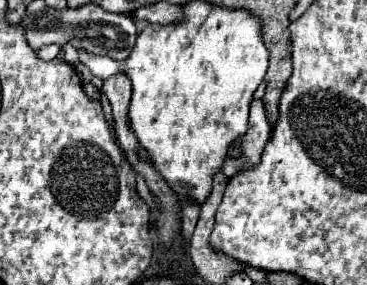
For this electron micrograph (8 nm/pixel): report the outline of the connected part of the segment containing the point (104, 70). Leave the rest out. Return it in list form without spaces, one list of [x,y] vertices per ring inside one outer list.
[[[78,50],[78,58],[94,76],[110,76],[112,74],[112,60],[106,56],[94,56],[94,54],[86,54],[86,50]]]

